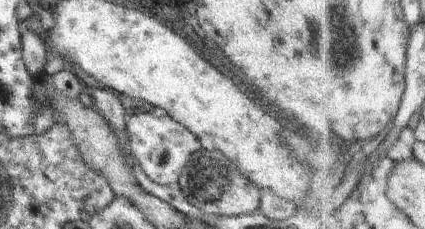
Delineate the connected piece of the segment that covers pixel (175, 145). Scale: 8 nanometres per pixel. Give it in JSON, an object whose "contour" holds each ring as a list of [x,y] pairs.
{"contour":[[[138,113],[126,117],[125,129],[131,156],[139,162],[144,174],[159,185],[179,182],[183,168],[194,153],[204,150],[196,136],[177,123],[167,113],[156,117],[153,113]]]}

